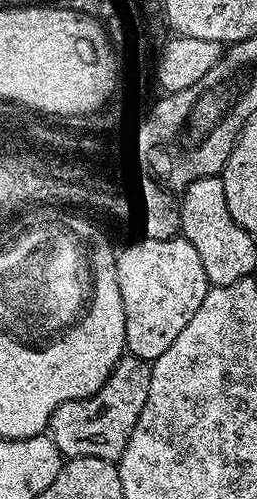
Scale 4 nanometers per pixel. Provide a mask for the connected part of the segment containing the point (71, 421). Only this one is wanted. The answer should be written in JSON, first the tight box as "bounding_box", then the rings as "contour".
{"bounding_box":[48,373,145,461],"contour":[[[120,373],[109,376],[109,380],[89,399],[67,401],[55,409],[49,418],[48,438],[53,440],[66,460],[79,457],[99,457],[116,461],[133,432],[133,423],[145,404],[145,387],[128,387]]]}

